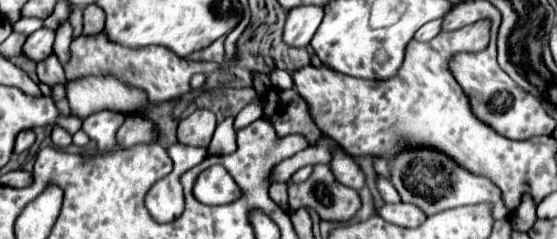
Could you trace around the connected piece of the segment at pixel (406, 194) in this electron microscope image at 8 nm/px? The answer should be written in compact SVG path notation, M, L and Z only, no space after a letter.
M414 150L414 154L402 154L398 162L390 162L390 170L392 184L400 192L402 202L416 204L428 216L466 204L492 204L494 220L508 218L508 212L500 200L500 190L492 182L486 182L486 178L466 174L466 170L454 166L454 162L450 162L444 154L434 154L434 150Z

